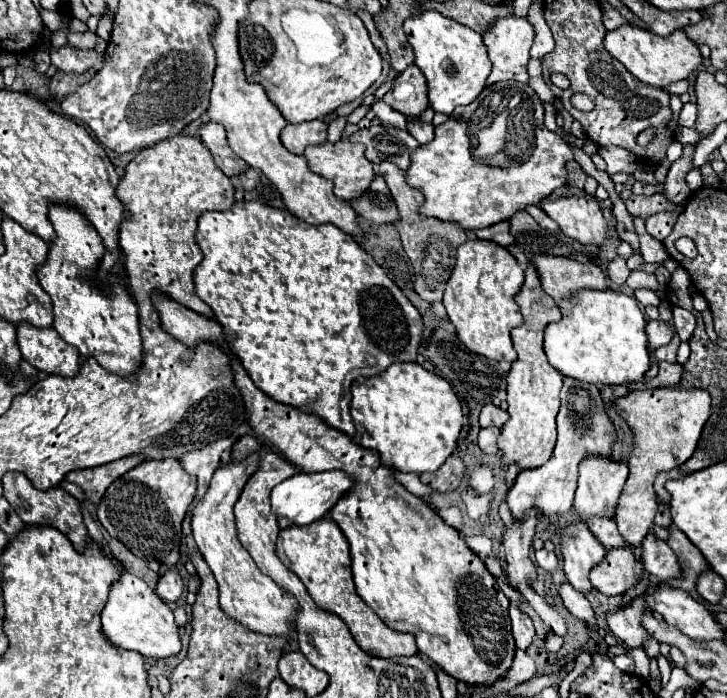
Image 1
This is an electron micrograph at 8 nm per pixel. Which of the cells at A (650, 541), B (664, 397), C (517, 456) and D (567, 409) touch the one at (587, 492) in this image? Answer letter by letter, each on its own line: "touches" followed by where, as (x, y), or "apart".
A: apart
B: touches (622, 490)
C: apart
D: touches (578, 474)

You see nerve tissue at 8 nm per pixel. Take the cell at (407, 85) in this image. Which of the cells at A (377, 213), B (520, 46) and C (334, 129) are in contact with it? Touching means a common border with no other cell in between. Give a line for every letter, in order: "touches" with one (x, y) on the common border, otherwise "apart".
A: apart
B: apart
C: apart

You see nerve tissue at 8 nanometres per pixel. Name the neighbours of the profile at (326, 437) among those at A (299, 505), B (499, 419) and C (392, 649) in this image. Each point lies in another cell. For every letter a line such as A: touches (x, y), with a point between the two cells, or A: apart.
A: touches (328, 470)
B: apart
C: touches (359, 594)

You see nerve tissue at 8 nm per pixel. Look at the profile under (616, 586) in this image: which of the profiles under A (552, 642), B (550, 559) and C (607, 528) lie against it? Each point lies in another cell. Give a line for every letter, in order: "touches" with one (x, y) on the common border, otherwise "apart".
A: apart
B: apart
C: touches (618, 547)

